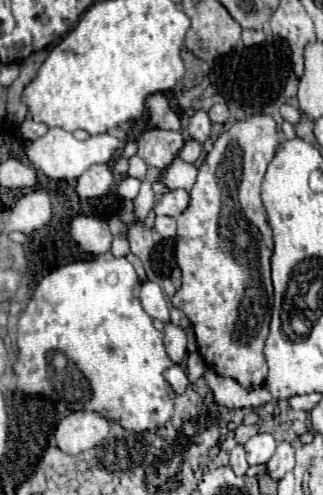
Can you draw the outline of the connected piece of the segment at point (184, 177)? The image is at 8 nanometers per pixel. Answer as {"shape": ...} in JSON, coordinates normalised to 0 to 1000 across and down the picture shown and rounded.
{"shape":[[[542,321],[517,341],[505,341],[498,370],[517,374],[529,386],[573,382],[585,386],[610,362],[610,337],[591,329],[573,329],[567,321]]]}

